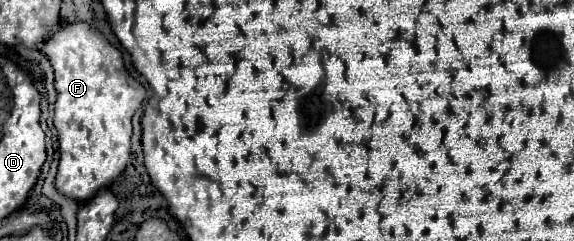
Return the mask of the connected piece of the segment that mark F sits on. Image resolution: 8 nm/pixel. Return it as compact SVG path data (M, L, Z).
M73 21L63 23L43 45L41 49L55 71L55 89L57 89L57 103L55 103L55 129L59 133L59 171L55 179L55 187L77 201L89 201L99 187L107 187L127 165L129 161L129 147L131 147L131 119L141 101L145 99L145 87L135 81L123 67L121 51L111 45L101 31L91 27L87 21Z

